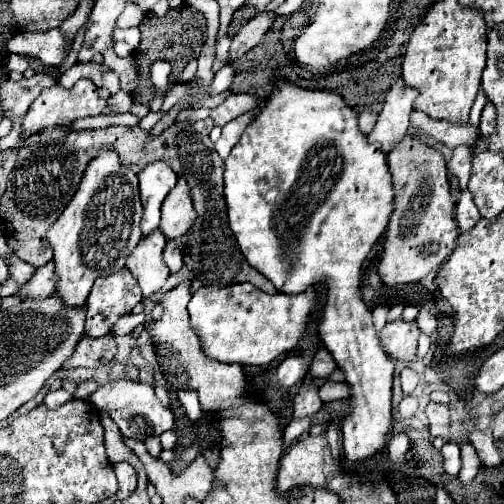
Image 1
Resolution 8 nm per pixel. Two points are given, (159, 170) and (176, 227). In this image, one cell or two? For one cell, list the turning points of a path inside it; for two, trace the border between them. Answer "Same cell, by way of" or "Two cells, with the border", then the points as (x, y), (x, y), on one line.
Two cells, with the border (159, 229), (161, 221), (162, 203), (164, 202), (164, 199), (168, 196), (168, 193), (170, 193), (170, 191), (176, 186), (179, 177)

